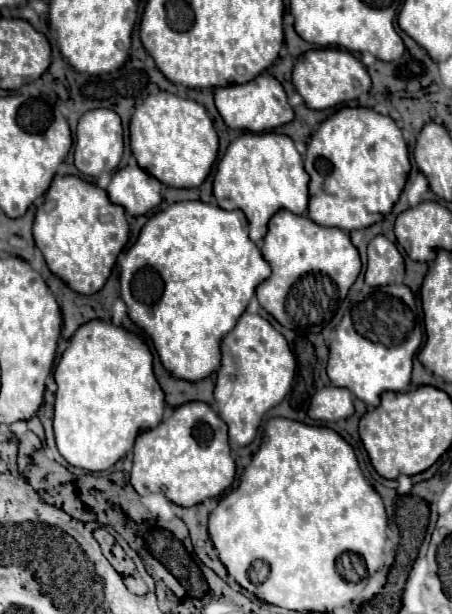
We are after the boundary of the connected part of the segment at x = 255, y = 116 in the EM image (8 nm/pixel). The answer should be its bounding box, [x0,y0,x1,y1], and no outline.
[215,74,295,132]

